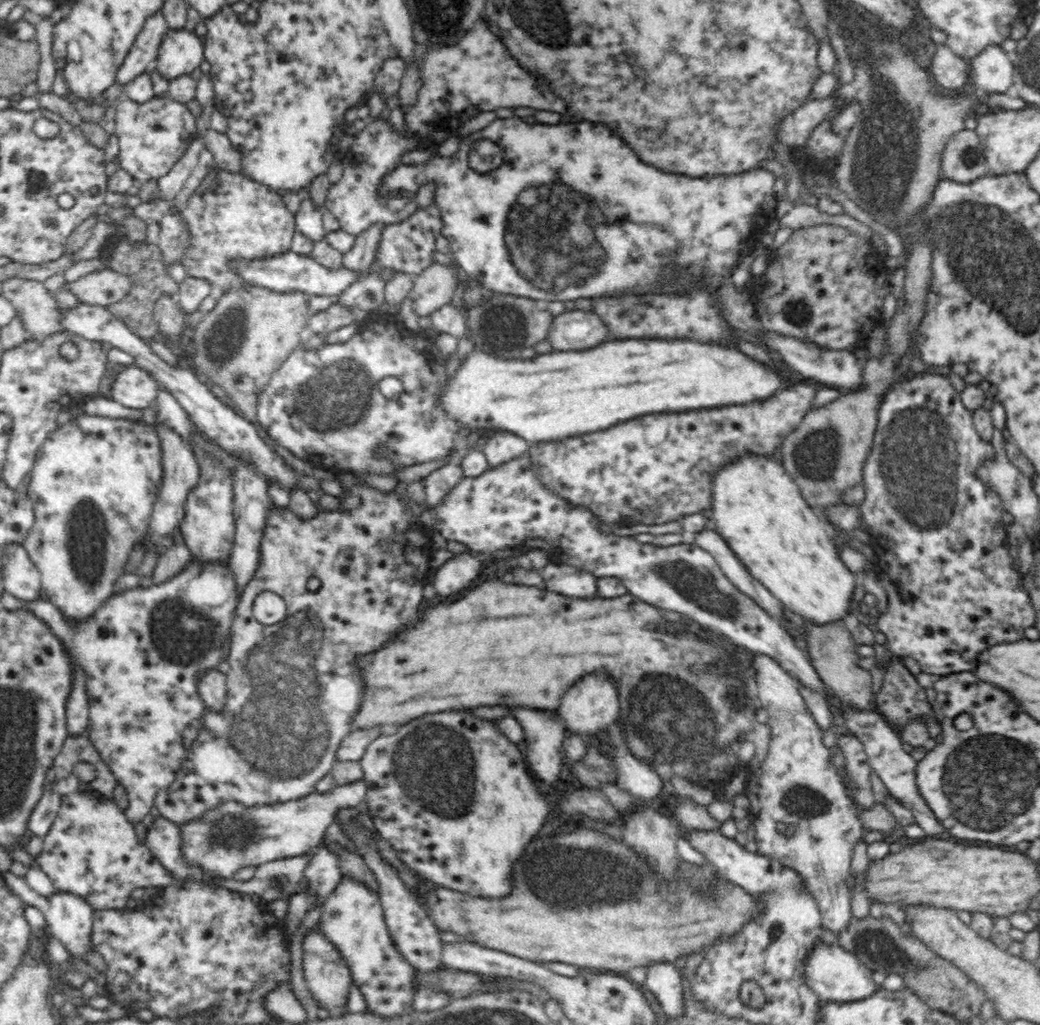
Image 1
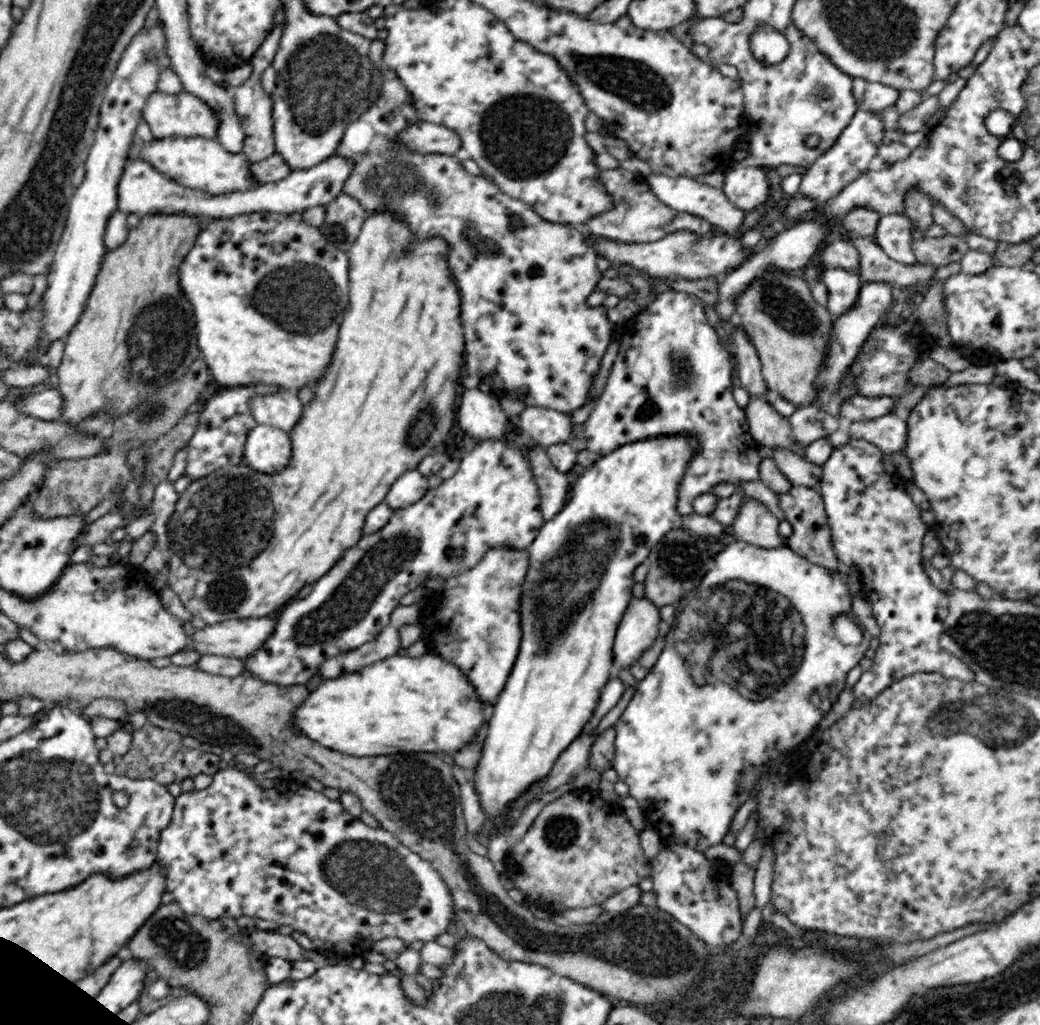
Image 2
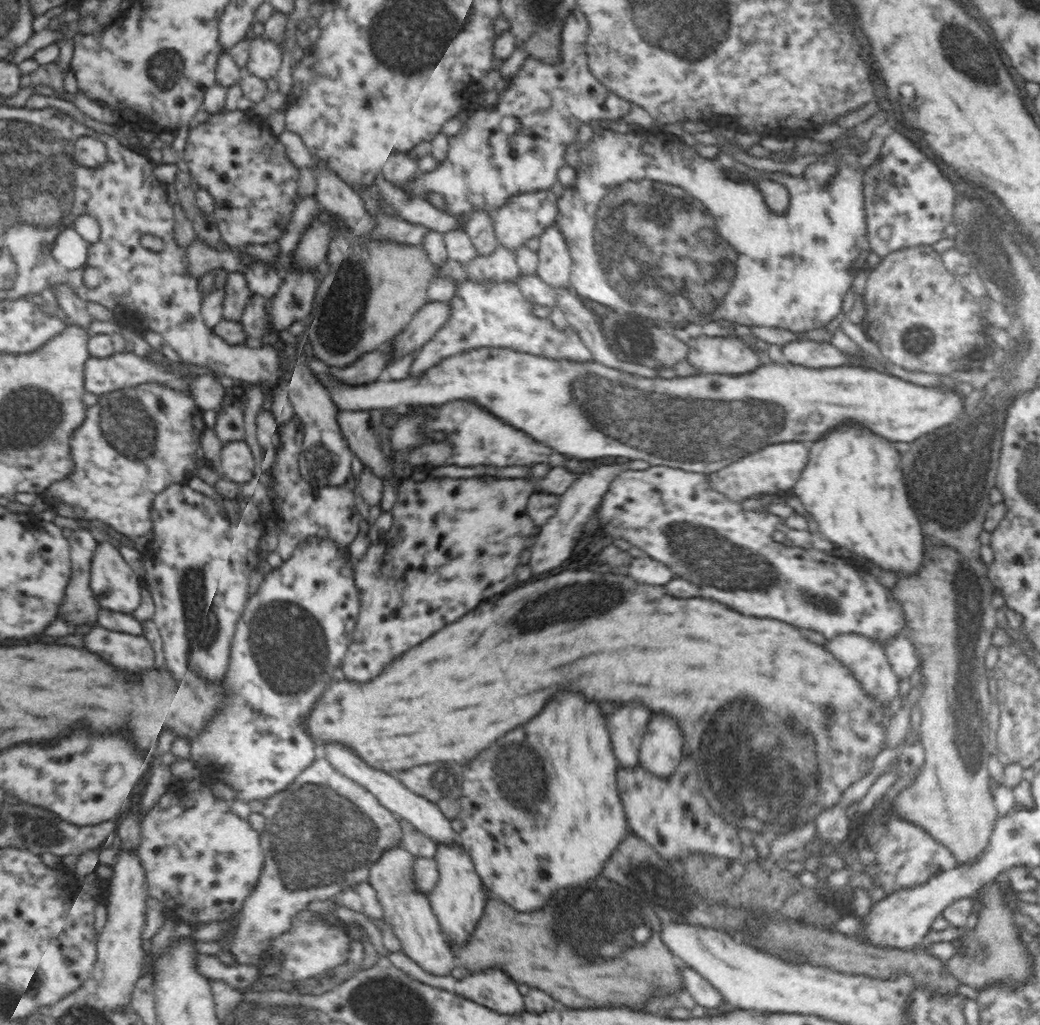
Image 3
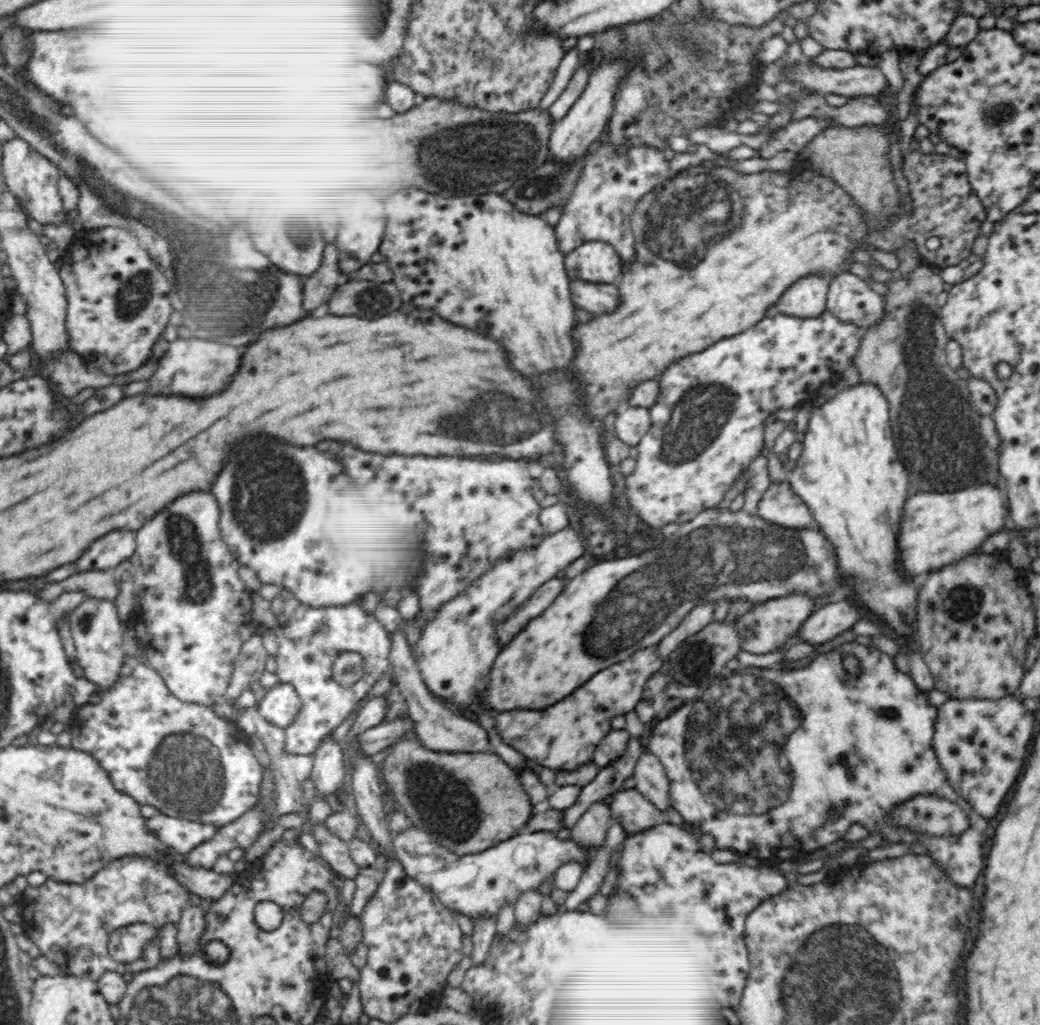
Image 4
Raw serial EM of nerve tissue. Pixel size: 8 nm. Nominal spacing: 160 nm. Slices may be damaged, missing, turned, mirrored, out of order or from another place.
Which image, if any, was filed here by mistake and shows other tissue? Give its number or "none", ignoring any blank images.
none

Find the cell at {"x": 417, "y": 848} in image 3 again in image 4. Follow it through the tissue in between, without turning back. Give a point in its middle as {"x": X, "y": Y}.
{"x": 319, "y": 287}

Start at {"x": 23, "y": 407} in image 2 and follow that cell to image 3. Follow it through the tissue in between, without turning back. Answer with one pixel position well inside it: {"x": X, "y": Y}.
{"x": 704, "y": 995}

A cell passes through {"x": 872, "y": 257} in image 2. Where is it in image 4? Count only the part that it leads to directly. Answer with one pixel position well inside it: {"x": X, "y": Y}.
{"x": 334, "y": 849}

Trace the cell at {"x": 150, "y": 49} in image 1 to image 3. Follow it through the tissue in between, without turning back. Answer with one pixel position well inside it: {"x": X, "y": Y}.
{"x": 238, "y": 18}

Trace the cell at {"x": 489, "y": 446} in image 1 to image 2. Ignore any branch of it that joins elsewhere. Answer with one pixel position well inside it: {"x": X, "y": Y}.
{"x": 550, "y": 483}

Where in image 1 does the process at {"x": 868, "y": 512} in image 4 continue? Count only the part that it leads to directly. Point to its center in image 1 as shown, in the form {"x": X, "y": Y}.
{"x": 785, "y": 545}

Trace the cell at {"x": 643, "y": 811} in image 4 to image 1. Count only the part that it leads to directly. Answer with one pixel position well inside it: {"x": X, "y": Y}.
{"x": 409, "y": 247}

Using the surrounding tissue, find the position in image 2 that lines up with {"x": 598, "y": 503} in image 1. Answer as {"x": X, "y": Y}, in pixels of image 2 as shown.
{"x": 454, "y": 558}

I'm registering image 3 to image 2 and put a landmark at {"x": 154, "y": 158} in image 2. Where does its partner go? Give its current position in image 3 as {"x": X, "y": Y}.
{"x": 473, "y": 978}

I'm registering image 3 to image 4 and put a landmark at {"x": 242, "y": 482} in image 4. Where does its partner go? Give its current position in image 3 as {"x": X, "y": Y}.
{"x": 269, "y": 652}

